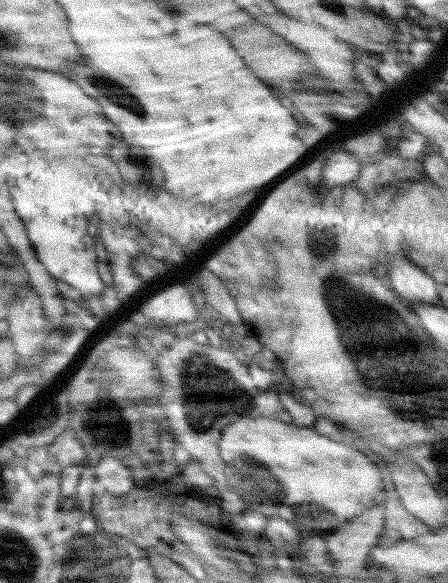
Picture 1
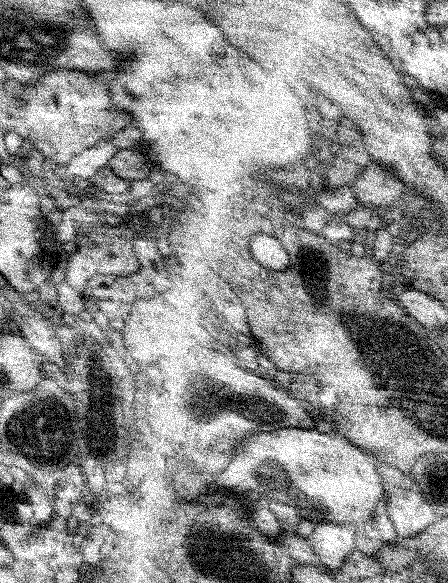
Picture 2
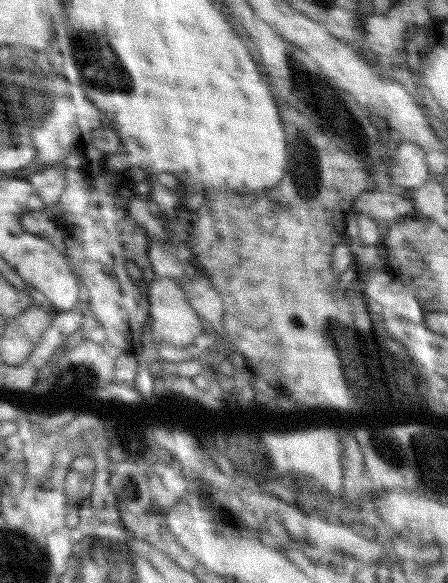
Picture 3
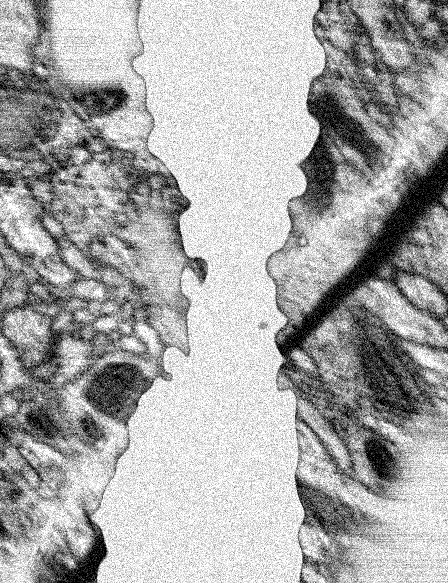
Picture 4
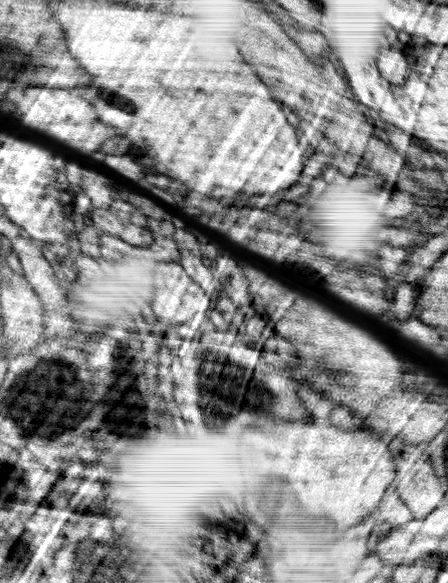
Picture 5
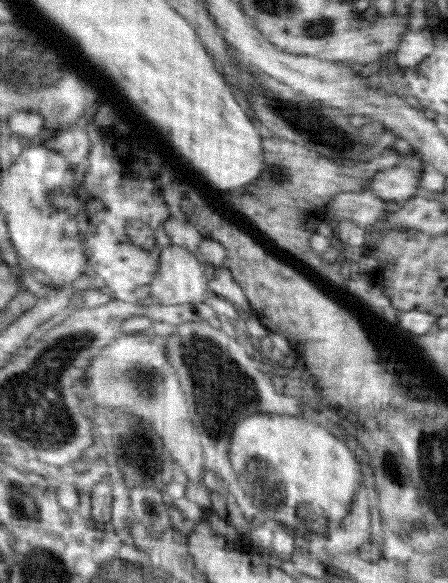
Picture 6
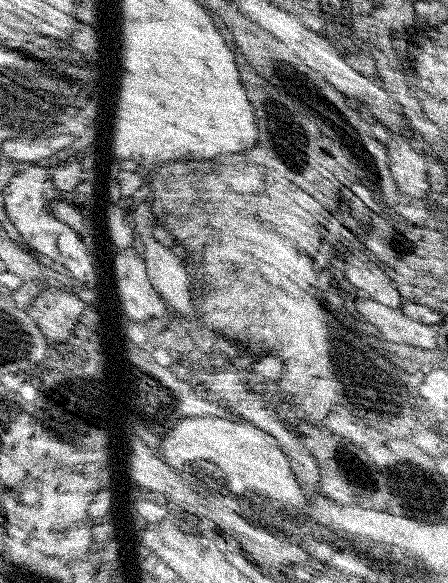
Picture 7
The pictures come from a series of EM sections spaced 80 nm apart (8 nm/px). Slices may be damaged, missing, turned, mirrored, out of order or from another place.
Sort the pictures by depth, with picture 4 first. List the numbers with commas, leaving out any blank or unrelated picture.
4, 7, 3, 6, 1, 5, 2

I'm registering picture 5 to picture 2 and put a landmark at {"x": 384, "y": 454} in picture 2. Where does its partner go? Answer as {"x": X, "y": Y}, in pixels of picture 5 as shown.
{"x": 407, "y": 440}

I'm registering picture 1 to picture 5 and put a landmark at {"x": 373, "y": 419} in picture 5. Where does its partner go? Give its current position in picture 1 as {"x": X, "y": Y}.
{"x": 355, "y": 432}

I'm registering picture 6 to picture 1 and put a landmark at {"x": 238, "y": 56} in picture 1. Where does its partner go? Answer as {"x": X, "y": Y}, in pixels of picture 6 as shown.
{"x": 208, "y": 62}

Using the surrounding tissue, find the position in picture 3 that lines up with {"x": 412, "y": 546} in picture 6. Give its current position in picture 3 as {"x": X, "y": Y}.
{"x": 408, "y": 522}

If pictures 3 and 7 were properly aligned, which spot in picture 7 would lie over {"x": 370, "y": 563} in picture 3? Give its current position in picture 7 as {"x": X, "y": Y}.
{"x": 332, "y": 580}

